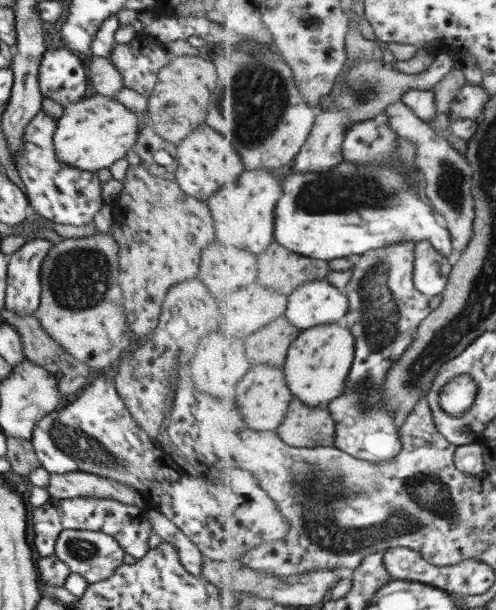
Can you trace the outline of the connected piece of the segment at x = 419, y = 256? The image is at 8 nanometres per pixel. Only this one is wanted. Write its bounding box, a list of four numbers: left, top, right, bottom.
[415,241,454,298]

